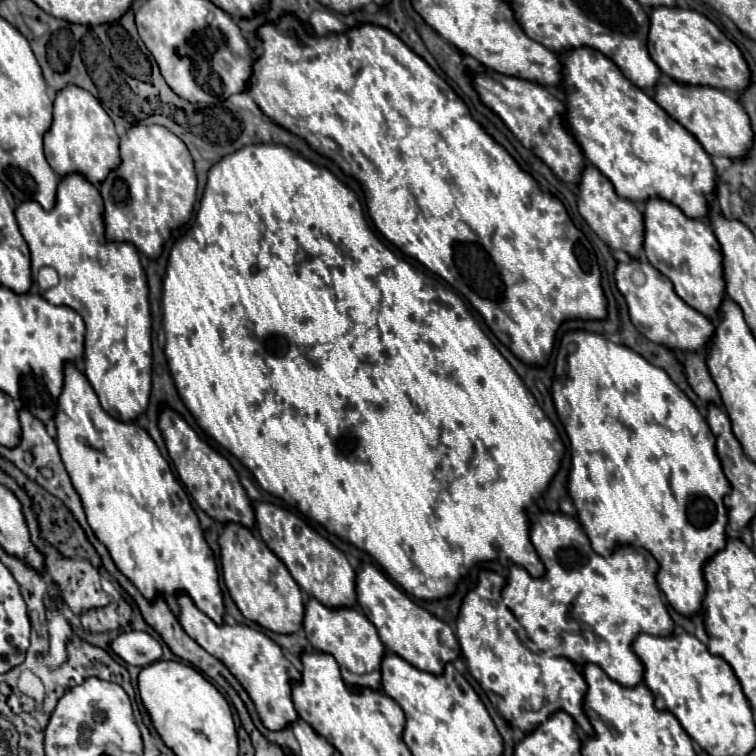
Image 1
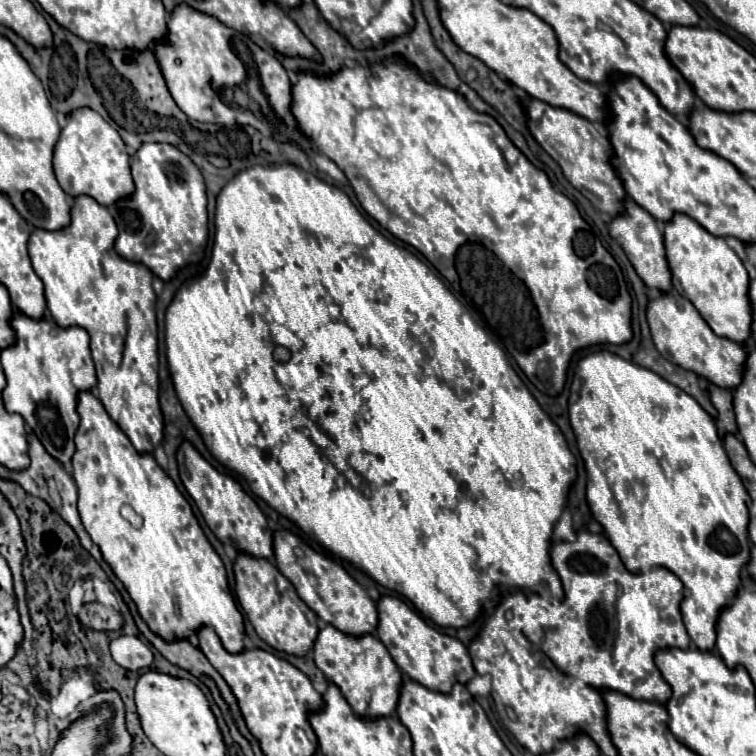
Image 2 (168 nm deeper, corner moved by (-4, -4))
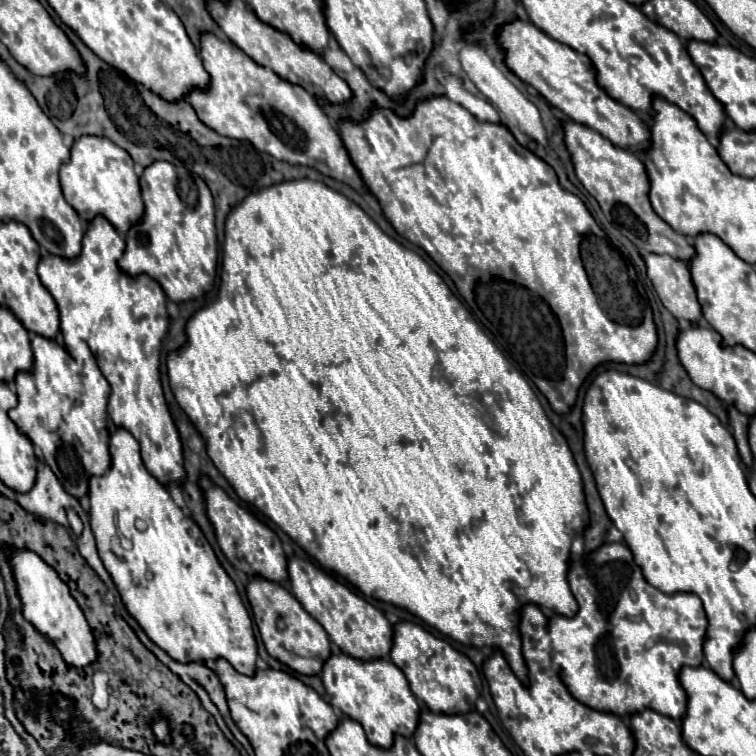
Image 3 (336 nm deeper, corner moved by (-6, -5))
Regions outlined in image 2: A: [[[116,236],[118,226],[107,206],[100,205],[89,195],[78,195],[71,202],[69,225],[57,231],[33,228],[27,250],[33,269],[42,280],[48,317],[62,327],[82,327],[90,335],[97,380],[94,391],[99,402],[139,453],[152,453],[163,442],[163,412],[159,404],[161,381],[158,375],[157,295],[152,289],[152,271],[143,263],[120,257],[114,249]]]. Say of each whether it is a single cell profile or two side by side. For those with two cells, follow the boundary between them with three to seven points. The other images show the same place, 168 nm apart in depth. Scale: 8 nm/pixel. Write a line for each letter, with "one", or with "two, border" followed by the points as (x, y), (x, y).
A: one

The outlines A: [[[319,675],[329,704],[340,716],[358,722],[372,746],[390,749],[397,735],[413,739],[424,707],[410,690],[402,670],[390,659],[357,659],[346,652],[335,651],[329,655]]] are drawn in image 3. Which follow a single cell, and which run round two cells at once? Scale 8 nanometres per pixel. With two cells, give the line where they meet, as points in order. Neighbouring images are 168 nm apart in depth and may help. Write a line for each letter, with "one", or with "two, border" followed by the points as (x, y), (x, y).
A: one

